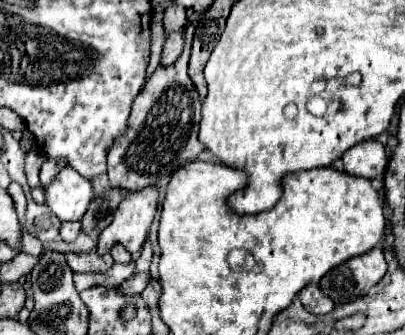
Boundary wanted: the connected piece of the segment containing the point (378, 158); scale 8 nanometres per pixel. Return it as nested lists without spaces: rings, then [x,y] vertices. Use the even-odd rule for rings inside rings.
[[[368,139],[368,141],[360,141],[352,145],[352,149],[344,153],[342,161],[348,173],[374,179],[374,177],[384,175],[386,165],[388,165],[388,153],[380,141]]]

